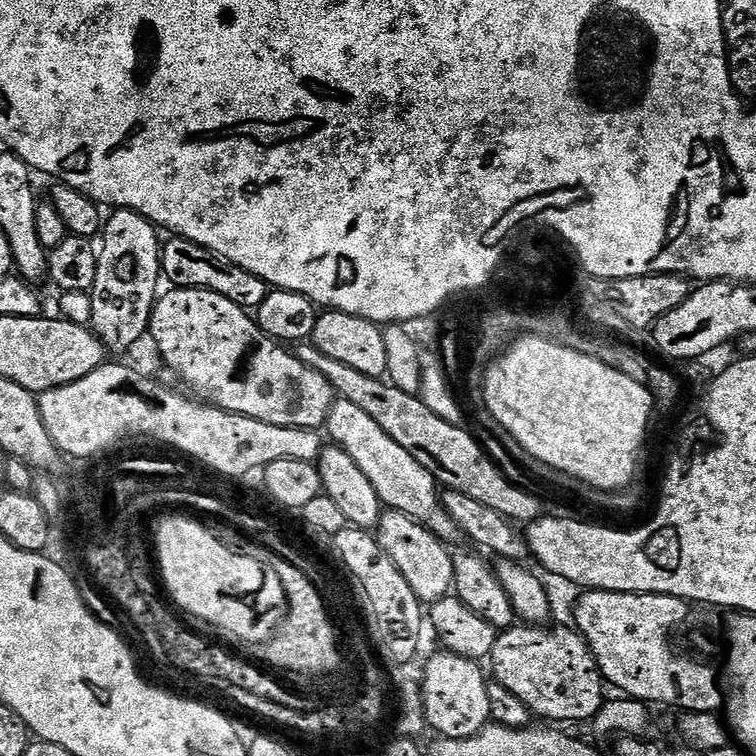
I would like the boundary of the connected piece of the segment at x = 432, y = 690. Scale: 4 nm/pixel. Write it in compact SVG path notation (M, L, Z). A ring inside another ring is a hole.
M440 650L437 656L429 658L428 665L424 668L424 678L422 677L425 718L427 727L436 731L437 737L465 740L488 727L492 720L489 681L485 669L483 672L480 667L477 661L456 656L447 650Z

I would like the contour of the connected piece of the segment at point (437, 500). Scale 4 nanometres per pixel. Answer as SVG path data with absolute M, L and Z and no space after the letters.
M337 399L328 415L326 432L330 440L332 435L331 443L335 447L346 450L346 454L358 462L362 474L370 478L370 486L378 490L381 505L414 518L441 538L457 535L456 523L444 508L436 479L430 470L426 470L426 466L422 466L422 462L418 462L409 452L402 450L402 446L398 446L398 442L394 442L394 438L390 438L390 434L386 434L386 430L382 430L370 414L366 414L366 410L354 406L354 402Z

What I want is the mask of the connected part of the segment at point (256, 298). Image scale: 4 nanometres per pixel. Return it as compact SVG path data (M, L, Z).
M185 236L165 239L160 256L162 276L165 281L169 280L169 285L177 288L205 288L230 298L230 302L245 310L255 310L270 291L269 284L262 278L250 274L250 270L242 270L242 266L234 266L234 262L214 254L214 250L206 250L206 246L198 242L187 240Z

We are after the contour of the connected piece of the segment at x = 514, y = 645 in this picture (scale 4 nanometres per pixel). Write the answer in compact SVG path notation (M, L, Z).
M513 626L503 629L496 637L490 657L491 679L506 686L514 698L528 707L533 717L541 716L544 719L541 721L595 721L600 708L606 703L606 681L600 675L594 654L575 627L548 627Z

